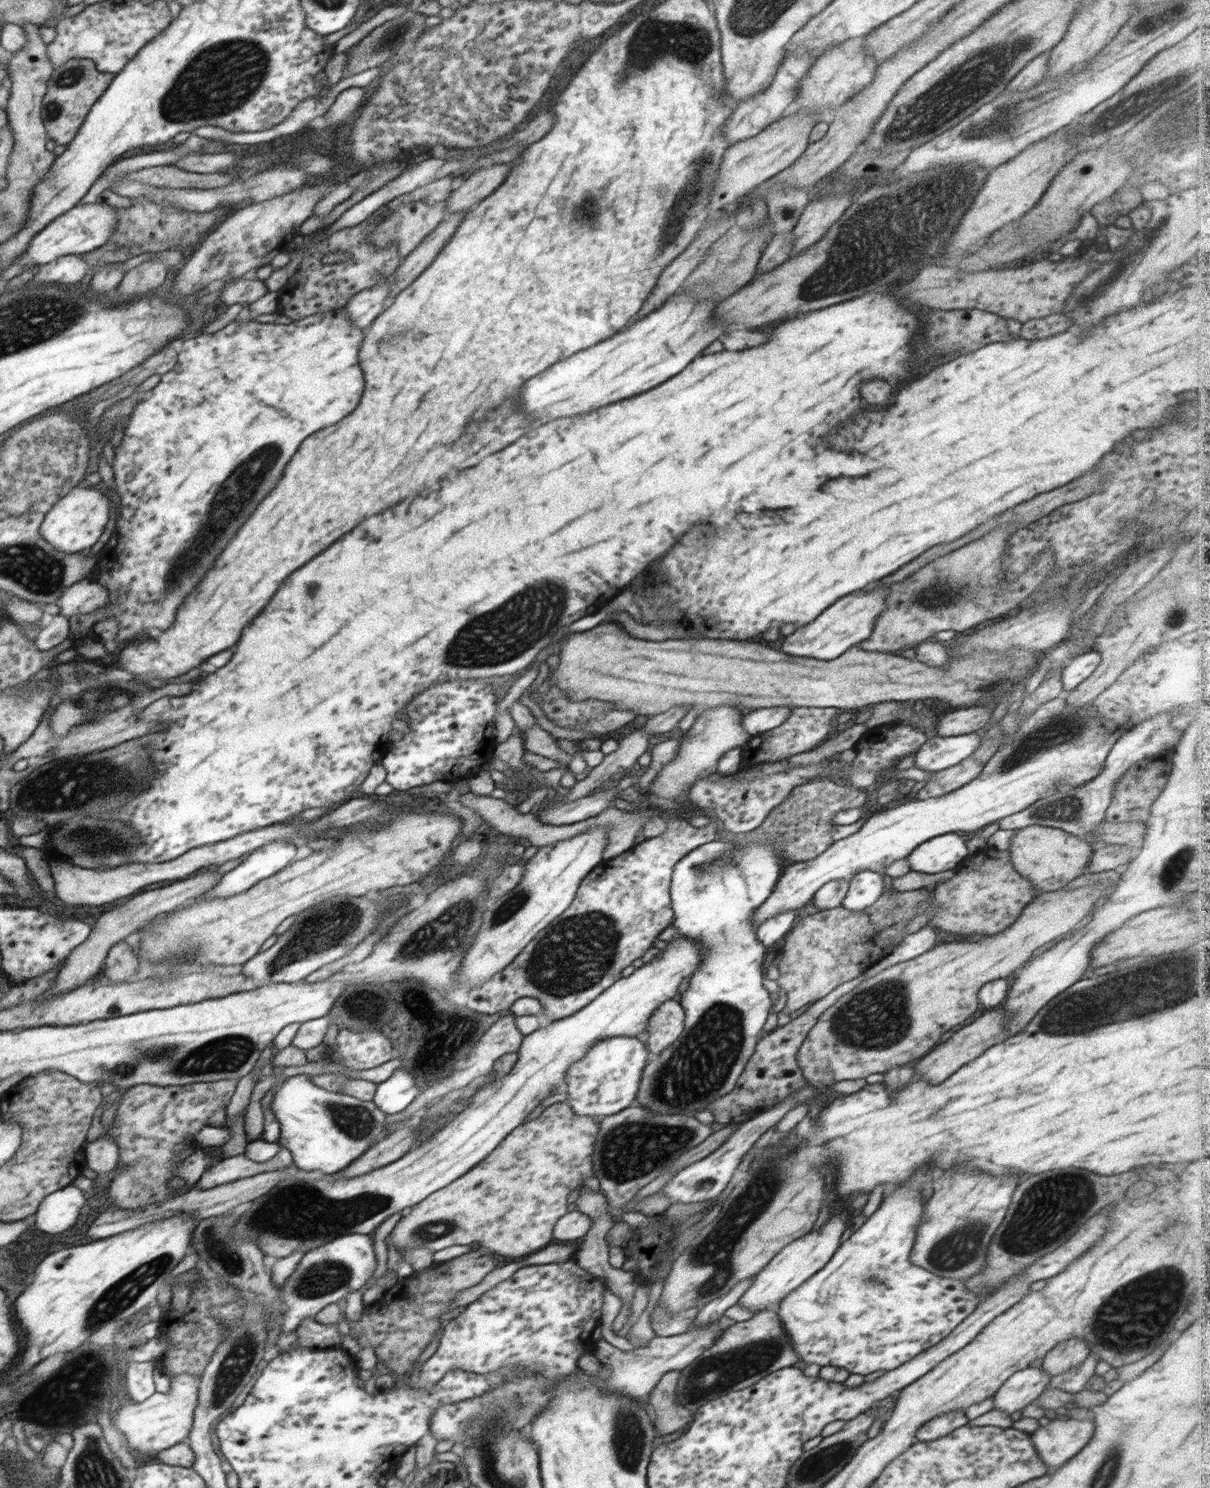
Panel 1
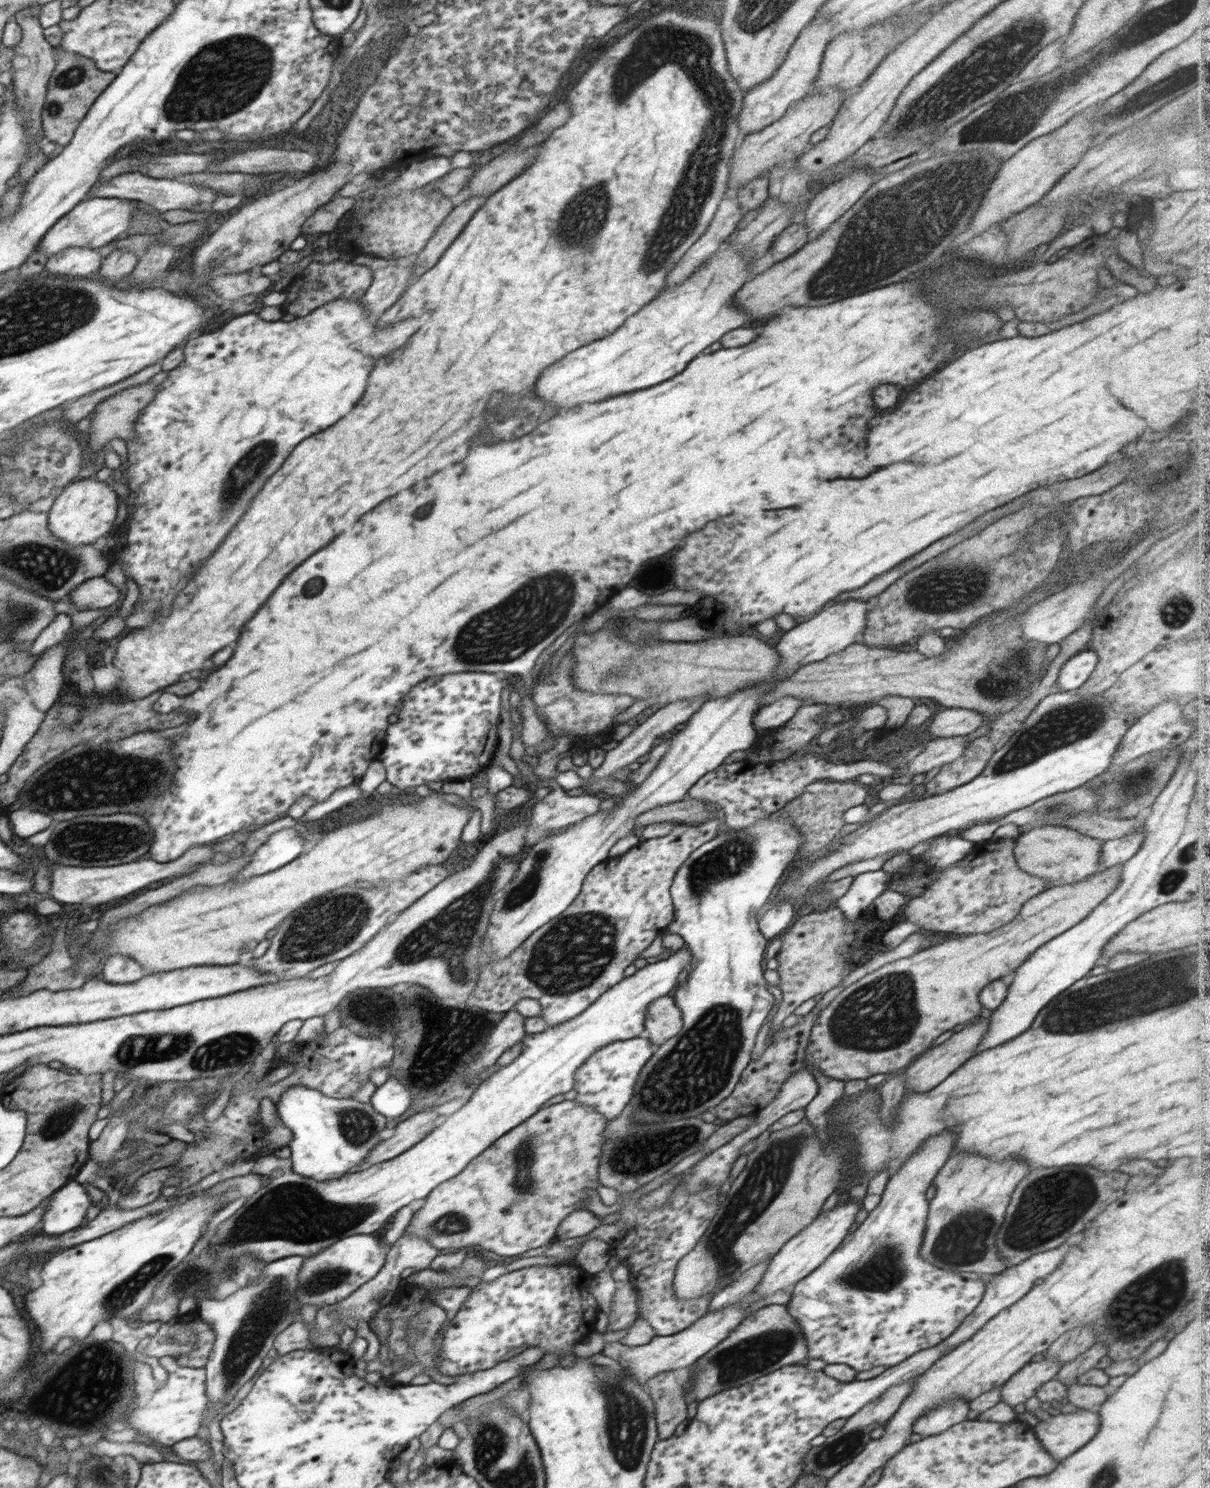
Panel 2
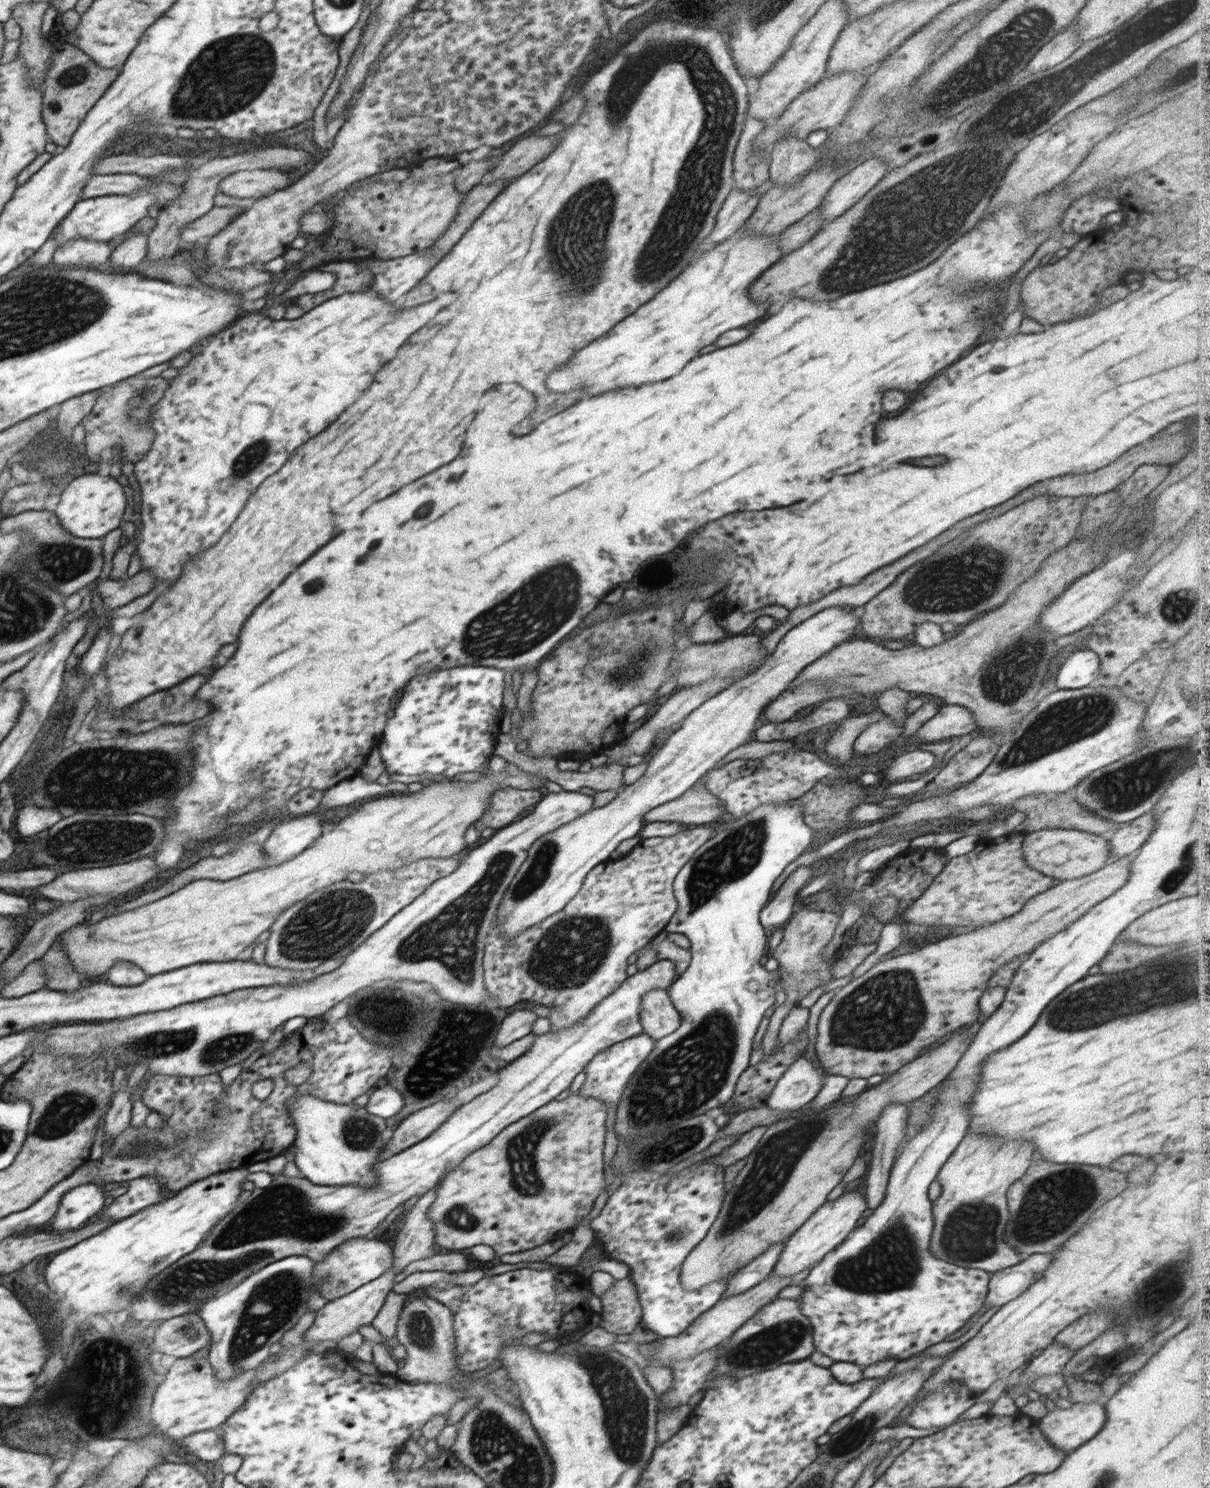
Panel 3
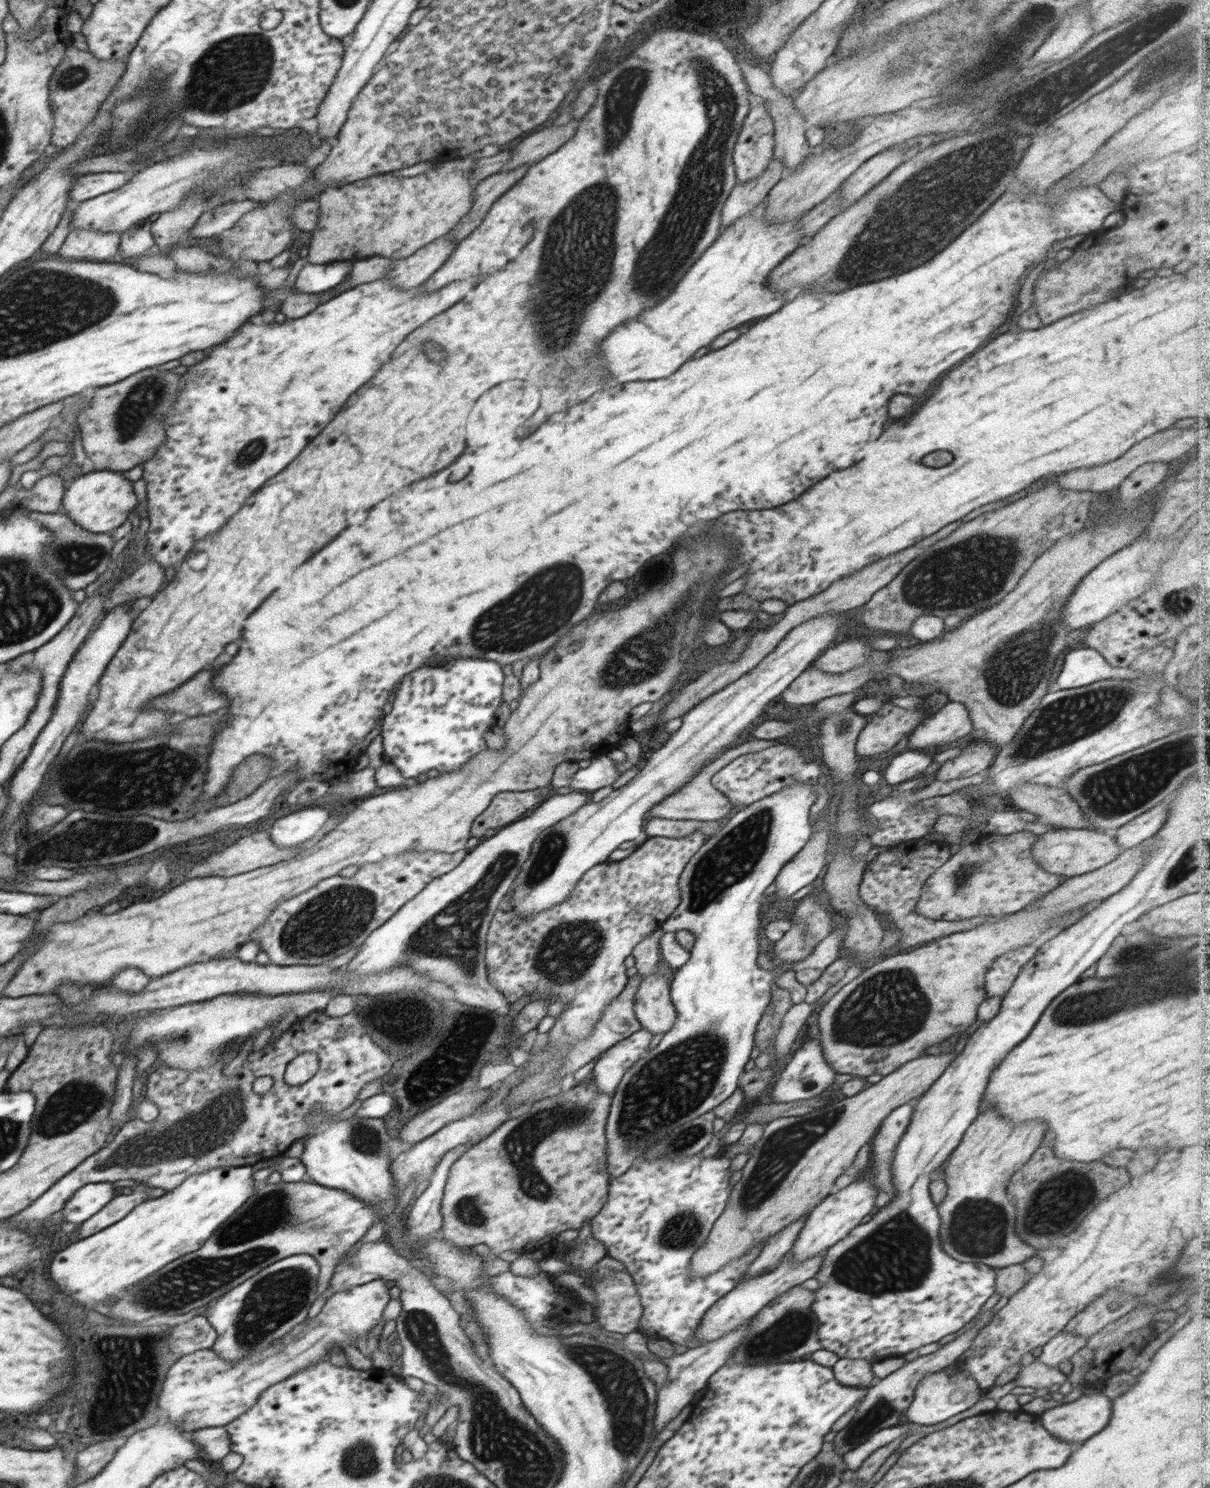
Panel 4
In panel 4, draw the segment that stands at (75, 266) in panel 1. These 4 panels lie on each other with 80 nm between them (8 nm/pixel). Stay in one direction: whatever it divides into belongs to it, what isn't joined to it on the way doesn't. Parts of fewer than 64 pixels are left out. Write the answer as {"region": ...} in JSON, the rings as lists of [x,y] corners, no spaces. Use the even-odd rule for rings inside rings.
{"region":[[[73,228],[57,252],[64,260],[108,261],[119,250],[120,232]]]}

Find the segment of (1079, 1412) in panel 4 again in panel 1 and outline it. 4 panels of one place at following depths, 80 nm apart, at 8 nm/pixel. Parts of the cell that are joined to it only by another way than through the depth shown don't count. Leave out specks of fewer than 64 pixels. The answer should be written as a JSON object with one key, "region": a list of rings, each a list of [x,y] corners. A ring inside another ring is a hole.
{"region":[[[1092,1414],[1085,1420],[1064,1416],[1050,1421],[1048,1425],[1038,1426],[1030,1435],[1040,1461],[1055,1472],[1086,1447],[1094,1429]]]}

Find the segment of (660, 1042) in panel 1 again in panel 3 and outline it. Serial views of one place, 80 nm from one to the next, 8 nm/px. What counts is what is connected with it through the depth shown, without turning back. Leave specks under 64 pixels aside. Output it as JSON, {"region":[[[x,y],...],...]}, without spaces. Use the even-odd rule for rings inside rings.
{"region":[[[666,989],[646,993],[639,1011],[643,1032],[656,1042],[672,1035],[681,1023],[680,1013],[672,1005]]]}

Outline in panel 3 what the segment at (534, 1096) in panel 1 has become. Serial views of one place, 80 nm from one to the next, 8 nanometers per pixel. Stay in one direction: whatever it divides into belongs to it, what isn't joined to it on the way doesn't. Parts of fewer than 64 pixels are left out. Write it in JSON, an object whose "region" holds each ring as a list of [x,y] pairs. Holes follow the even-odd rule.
{"region":[[[657,960],[643,972],[628,976],[624,983],[620,984],[620,988],[616,988],[616,991],[602,1000],[596,1008],[589,1012],[587,1017],[584,1017],[579,1023],[573,1024],[572,1028],[562,1030],[562,1032],[549,1031],[546,1034],[536,1035],[534,1044],[522,1056],[508,1063],[499,1072],[499,1080],[491,1089],[480,1093],[468,1104],[462,1105],[458,1112],[450,1115],[424,1140],[376,1163],[373,1172],[377,1179],[373,1185],[359,1185],[358,1183],[319,1185],[302,1176],[290,1178],[283,1173],[284,1163],[286,1163],[283,1155],[251,1164],[246,1168],[250,1173],[268,1172],[271,1174],[270,1185],[267,1188],[252,1187],[252,1194],[213,1226],[202,1248],[197,1248],[189,1255],[183,1256],[178,1262],[165,1268],[154,1277],[139,1298],[133,1300],[131,1308],[128,1308],[130,1315],[143,1323],[159,1323],[184,1313],[190,1313],[190,1308],[199,1310],[204,1302],[216,1297],[216,1293],[220,1292],[222,1288],[230,1288],[230,1286],[242,1282],[246,1277],[271,1262],[282,1260],[288,1256],[306,1256],[314,1261],[321,1261],[326,1256],[330,1256],[331,1250],[339,1247],[345,1240],[371,1236],[372,1232],[380,1226],[380,1222],[400,1204],[414,1196],[421,1197],[435,1188],[445,1174],[447,1175],[453,1168],[459,1166],[475,1150],[489,1144],[507,1126],[525,1116],[532,1115],[569,1088],[574,1077],[580,1072],[584,1072],[585,1066],[600,1051],[635,1035],[640,1035],[643,1032],[639,1011],[640,1001],[652,989],[667,990],[676,978],[676,966],[674,966],[673,960]]]}

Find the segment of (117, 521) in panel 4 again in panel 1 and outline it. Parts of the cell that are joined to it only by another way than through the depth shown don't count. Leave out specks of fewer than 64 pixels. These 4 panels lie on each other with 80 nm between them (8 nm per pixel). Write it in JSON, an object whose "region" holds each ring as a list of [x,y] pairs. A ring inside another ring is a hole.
{"region":[[[82,485],[74,487],[68,495],[58,500],[52,510],[45,515],[45,520],[40,526],[40,535],[49,542],[56,551],[62,553],[82,553],[90,549],[103,534],[109,521],[109,512],[112,502],[106,492],[101,492],[98,486],[88,487]]]}

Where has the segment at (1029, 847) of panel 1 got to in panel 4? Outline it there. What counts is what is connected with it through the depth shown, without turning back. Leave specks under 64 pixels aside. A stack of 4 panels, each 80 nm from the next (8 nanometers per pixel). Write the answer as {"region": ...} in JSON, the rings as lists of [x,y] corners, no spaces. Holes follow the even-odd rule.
{"region":[[[1054,829],[1037,835],[1031,846],[1033,859],[1046,871],[1067,877],[1080,876],[1102,868],[1122,854],[1115,837],[1105,835],[1103,831],[1088,829]]]}

